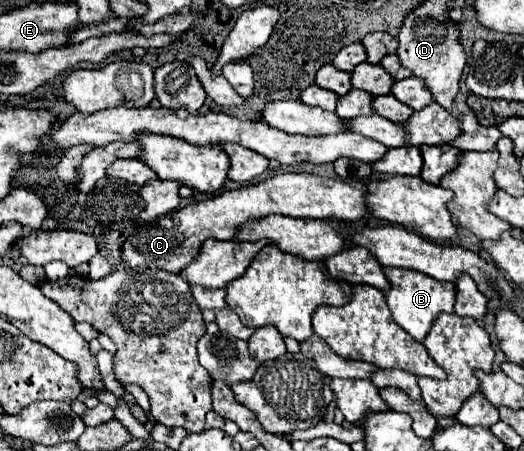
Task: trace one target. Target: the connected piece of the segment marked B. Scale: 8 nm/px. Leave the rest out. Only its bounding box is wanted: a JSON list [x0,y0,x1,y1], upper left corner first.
[385,269,455,341]

